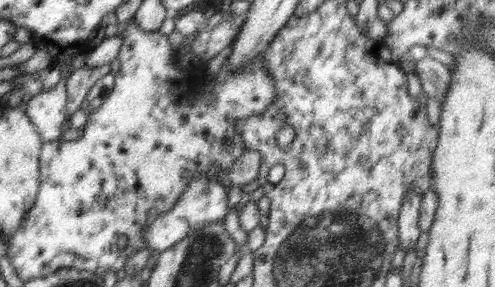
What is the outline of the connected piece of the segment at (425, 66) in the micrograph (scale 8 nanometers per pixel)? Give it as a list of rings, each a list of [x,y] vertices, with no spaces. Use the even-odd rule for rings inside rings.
[[[427,55],[415,63],[416,75],[420,79],[422,94],[442,104],[449,92],[451,71],[447,66]]]

